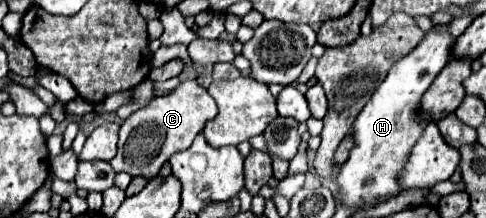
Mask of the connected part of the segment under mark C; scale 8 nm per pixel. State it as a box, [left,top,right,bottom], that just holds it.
[110,81,216,179]

